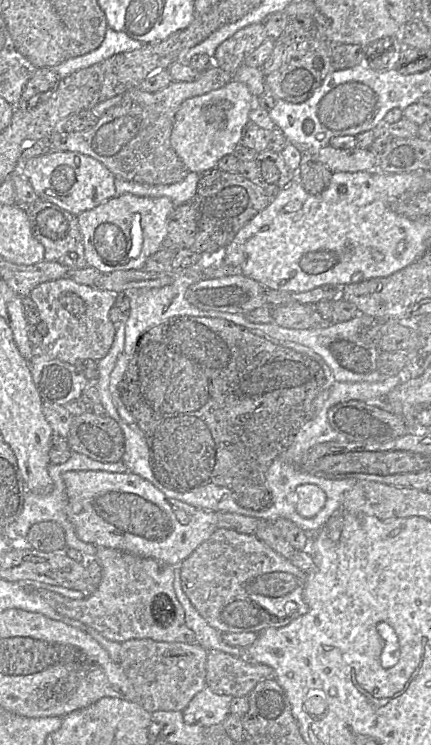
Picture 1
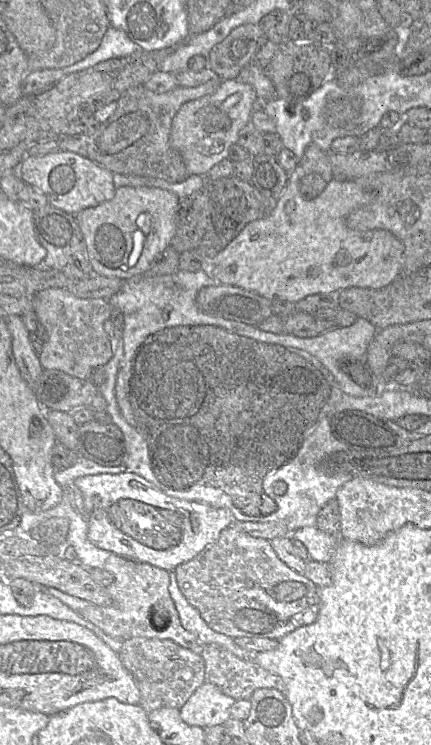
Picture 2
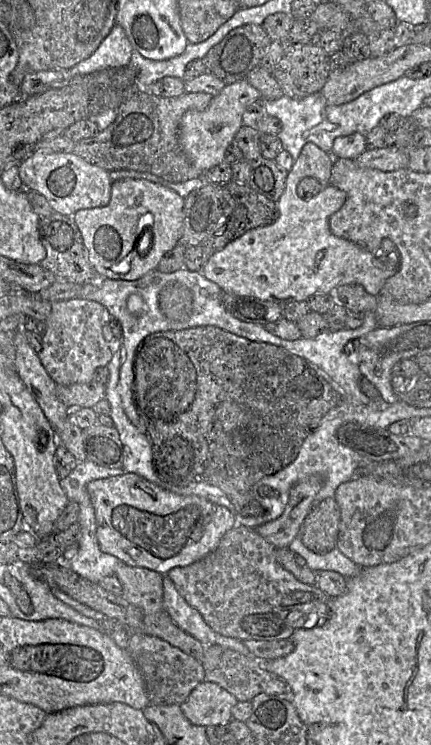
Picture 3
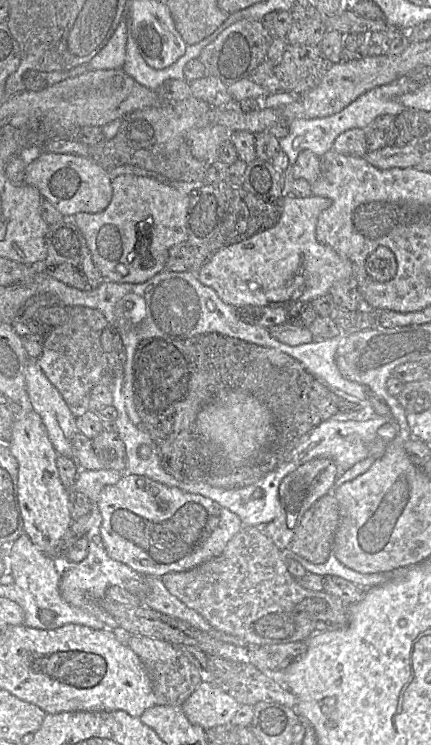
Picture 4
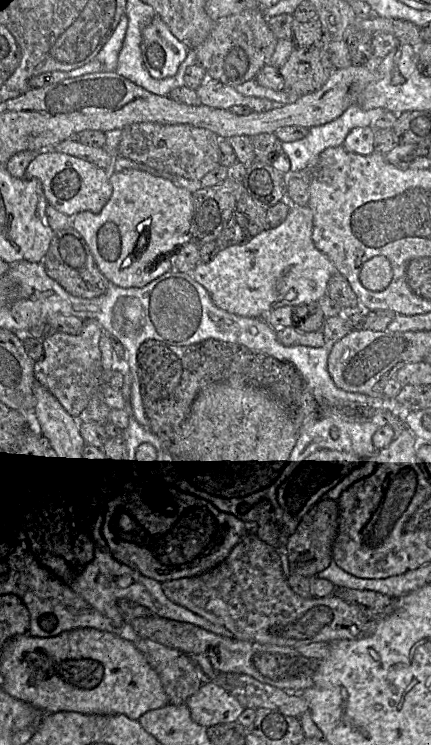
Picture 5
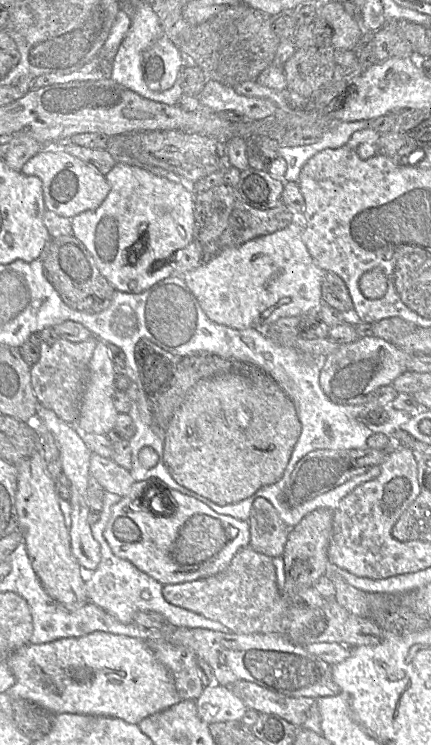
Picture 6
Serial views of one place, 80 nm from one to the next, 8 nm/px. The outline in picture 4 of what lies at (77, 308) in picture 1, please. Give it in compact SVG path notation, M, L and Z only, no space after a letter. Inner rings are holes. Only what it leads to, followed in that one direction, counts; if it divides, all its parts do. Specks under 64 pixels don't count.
M83 306L66 308L69 314L67 322L53 327L36 362L60 392L74 416L78 417L89 411L89 394L108 370L108 355L102 348L101 335L109 328L109 323L97 309Z

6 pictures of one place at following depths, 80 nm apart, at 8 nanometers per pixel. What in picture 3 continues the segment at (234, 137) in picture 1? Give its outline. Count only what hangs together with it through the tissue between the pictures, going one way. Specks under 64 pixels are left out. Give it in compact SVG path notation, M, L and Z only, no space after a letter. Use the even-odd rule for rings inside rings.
M244 79L226 84L219 95L212 97L204 111L190 110L183 115L179 125L179 144L193 166L204 173L224 161L227 148L244 126L243 115L247 106L256 100L261 100L261 93Z

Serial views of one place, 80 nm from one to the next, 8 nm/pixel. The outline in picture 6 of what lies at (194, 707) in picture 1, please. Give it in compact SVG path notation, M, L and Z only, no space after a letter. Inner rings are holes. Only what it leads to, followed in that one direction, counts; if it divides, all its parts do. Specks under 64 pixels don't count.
M216 683L204 687L195 702L198 716L207 724L241 720L248 710L228 687Z

